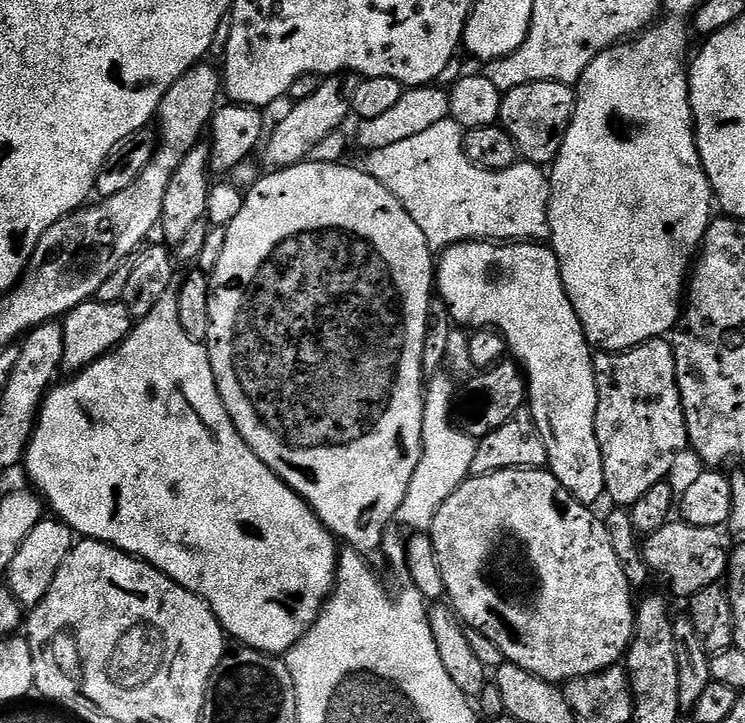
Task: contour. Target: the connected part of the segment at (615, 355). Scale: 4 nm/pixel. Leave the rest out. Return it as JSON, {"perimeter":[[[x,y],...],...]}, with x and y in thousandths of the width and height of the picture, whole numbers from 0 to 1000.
{"perimeter":[[[882,467],[838,487],[801,485],[795,505],[803,539],[800,604],[808,622],[811,679],[823,698],[847,700],[898,663],[913,624],[925,618],[902,477]]]}

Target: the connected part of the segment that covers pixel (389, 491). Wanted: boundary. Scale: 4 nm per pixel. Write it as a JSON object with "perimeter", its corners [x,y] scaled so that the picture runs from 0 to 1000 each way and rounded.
{"perimeter":[[[404,224],[401,227],[391,227],[387,232],[365,235],[358,241],[350,242],[344,253],[332,261],[325,290],[319,290],[317,300],[303,313],[298,351],[293,351],[293,362],[282,379],[282,391],[285,394],[285,405],[282,407],[282,456],[279,458],[277,480],[282,495],[282,506],[287,512],[293,545],[298,550],[298,556],[303,562],[303,567],[319,595],[319,600],[330,611],[330,617],[336,617],[336,622],[341,622],[341,628],[346,628],[346,633],[352,633],[352,639],[373,663],[384,667],[384,672],[393,675],[411,693],[419,707],[423,708],[426,716],[451,743],[452,748],[462,751],[463,747],[467,751],[463,754],[468,759],[485,766],[495,766],[494,763],[509,765],[511,762],[515,744],[523,736],[521,723],[528,723],[532,719],[532,707],[540,700],[540,689],[545,689],[545,678],[550,678],[550,661],[556,661],[556,650],[561,650],[561,633],[566,628],[566,584],[569,582],[569,544],[572,541],[572,521],[566,512],[566,484],[572,473],[577,418],[583,414],[583,346],[572,335],[572,324],[566,324],[566,318],[561,318],[561,311],[557,310],[556,302],[550,302],[550,296],[545,296],[545,290],[534,279],[534,274],[529,274],[529,268],[523,268],[523,263],[518,263],[518,257],[509,254],[493,235],[483,234],[482,238],[478,232],[466,232],[463,227],[462,224]]]}

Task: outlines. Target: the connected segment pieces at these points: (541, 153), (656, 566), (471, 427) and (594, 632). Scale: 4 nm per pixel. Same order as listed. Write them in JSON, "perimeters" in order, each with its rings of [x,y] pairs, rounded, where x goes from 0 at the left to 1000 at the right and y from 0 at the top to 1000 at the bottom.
{"perimeters":[[[[749,112],[711,113],[678,126],[671,134],[670,176],[690,196],[694,212],[710,227],[740,228],[752,212],[760,180],[773,151],[773,129]]],[[[899,722],[863,748],[864,776],[917,827],[928,827],[937,816],[962,806],[976,793],[979,754],[972,754],[973,737],[965,730],[938,730],[917,722]]],[[[678,495],[662,509],[640,513],[611,538],[604,574],[619,598],[642,611],[652,600],[663,600],[668,589],[685,584],[685,578],[690,578],[705,559],[706,521],[691,497]]],[[[686,647],[664,653],[656,658],[634,658],[624,664],[588,705],[577,732],[583,750],[583,766],[588,772],[588,788],[593,788],[593,805],[600,834],[608,846],[617,853],[628,869],[642,871],[642,877],[652,877],[668,899],[674,899],[678,914],[693,918],[701,927],[717,932],[737,946],[756,947],[773,935],[791,935],[815,924],[826,924],[843,906],[843,895],[848,892],[848,878],[854,876],[854,835],[848,823],[851,815],[843,806],[840,794],[830,777],[830,766],[824,766],[824,755],[819,750],[815,723],[799,714],[796,704],[772,692],[754,667],[744,661],[740,650],[730,647]]]]}

